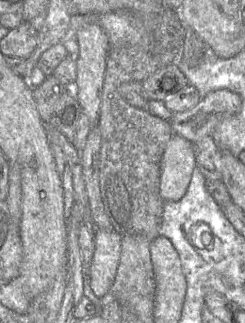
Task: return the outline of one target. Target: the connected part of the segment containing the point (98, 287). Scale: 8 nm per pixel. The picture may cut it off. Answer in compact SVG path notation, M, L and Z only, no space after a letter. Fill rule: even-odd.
M112 229L95 231L94 254L88 267L90 288L101 299L114 282L119 265L122 236Z

